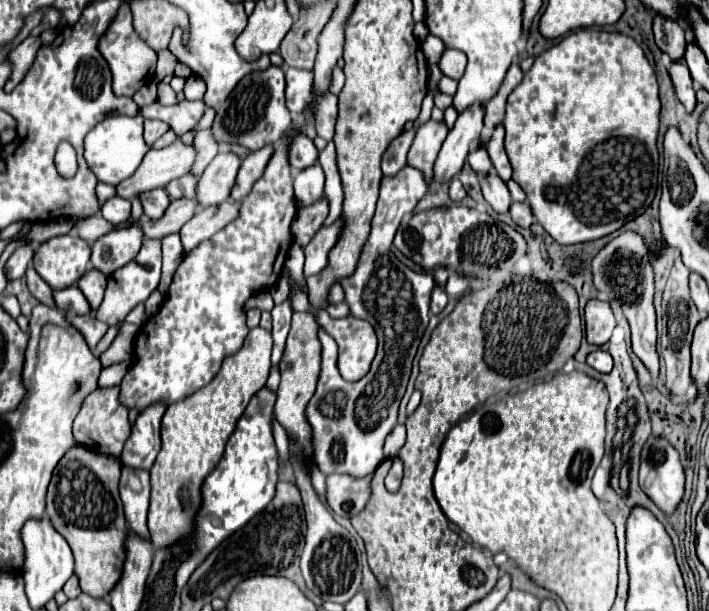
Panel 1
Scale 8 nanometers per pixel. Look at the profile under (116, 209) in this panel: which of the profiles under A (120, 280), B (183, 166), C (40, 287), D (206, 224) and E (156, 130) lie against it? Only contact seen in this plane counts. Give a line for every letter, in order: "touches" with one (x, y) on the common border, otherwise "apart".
A: apart
B: touches (123, 198)
C: apart
D: apart
E: apart

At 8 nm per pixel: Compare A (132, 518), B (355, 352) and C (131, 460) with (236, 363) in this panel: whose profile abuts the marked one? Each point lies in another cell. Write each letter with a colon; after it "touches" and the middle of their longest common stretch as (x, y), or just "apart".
A: touches (149, 506)
B: apart
C: touches (160, 438)

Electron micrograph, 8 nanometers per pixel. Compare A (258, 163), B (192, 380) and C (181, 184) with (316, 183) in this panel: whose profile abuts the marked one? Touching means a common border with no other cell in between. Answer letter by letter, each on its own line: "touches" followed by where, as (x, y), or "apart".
A: apart
B: touches (294, 191)
C: apart

